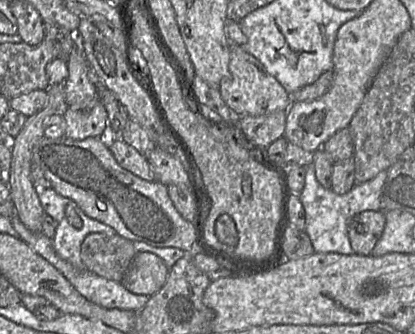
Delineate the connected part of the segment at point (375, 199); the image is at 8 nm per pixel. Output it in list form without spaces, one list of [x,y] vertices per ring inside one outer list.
[[[313,163],[306,166],[305,186],[299,194],[299,199],[305,212],[304,231],[311,240],[314,252],[354,254],[348,237],[350,219],[363,211],[380,211],[380,196],[386,179],[387,171],[381,171],[373,179],[362,184],[355,184],[346,194],[338,195],[318,182]]]

